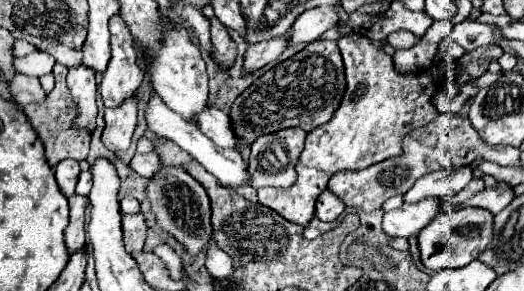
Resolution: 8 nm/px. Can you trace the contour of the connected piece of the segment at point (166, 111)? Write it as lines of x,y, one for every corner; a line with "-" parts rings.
151,97
149,103
145,105
145,121
147,121
147,129
153,131
157,137
161,139
169,139
173,143
177,143
181,149
185,149
193,159
197,159
209,173
213,173
223,185
227,187
241,187
241,185
249,185
247,183
247,165
241,159
241,153
237,149
223,149
223,147
215,147
215,143
211,143
211,139
207,139
195,125
191,125
189,121
185,121
181,115
175,115
175,111
171,111
159,97

